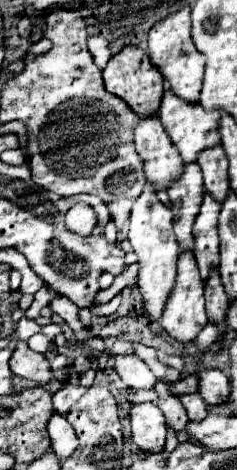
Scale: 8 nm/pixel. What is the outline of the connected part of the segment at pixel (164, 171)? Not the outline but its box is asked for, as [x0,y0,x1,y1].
[135,117,183,189]

